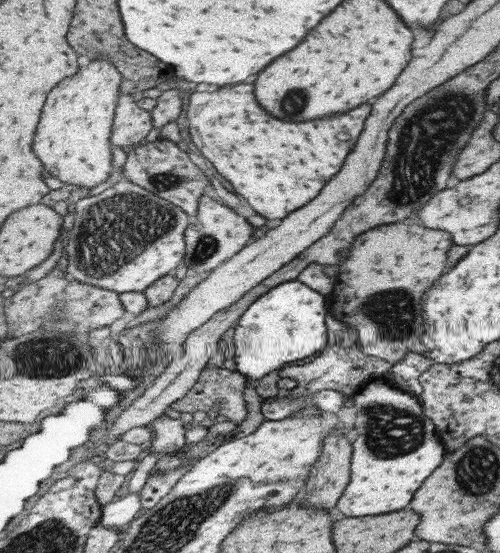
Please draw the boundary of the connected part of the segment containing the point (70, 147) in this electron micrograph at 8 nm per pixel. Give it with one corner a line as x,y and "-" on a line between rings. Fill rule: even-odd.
97,58
51,91
47,111
43,111
43,127
39,127
39,139
35,139
35,151
39,151
49,175
55,175
65,184
89,189
109,182
115,168
111,133
114,133
117,101
123,94
122,83
119,67
107,58

